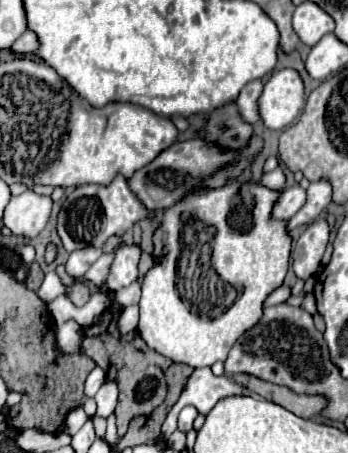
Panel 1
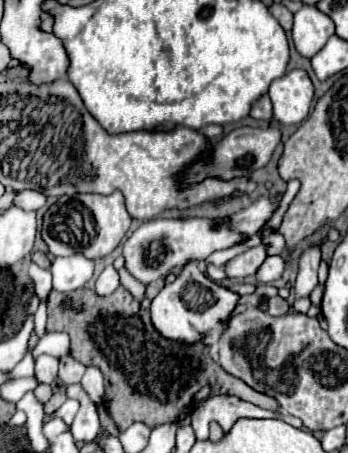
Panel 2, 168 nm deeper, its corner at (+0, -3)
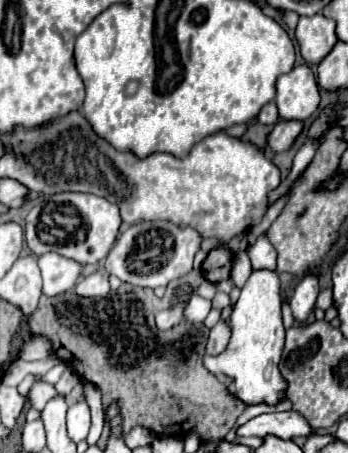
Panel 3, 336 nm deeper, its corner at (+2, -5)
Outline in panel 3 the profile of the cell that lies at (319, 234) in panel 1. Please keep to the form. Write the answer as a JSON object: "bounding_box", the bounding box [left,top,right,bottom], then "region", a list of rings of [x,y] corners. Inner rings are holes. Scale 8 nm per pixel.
{"bounding_box":[289,276,319,322],"region":[[[305,276],[297,286],[295,286],[295,292],[293,292],[293,298],[289,302],[291,306],[291,312],[293,312],[293,318],[295,322],[305,322],[309,318],[309,314],[313,312],[315,308],[315,300],[317,300],[317,294],[319,294],[319,280],[315,276]]]}

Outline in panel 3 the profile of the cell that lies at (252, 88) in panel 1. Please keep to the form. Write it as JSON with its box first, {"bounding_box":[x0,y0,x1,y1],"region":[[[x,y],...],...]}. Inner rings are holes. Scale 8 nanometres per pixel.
{"bounding_box":[257,102,279,124],"region":[[[269,102],[269,104],[265,104],[265,106],[261,108],[261,112],[259,112],[257,120],[259,120],[261,124],[275,124],[275,122],[279,120],[279,110],[277,110],[275,102]]]}

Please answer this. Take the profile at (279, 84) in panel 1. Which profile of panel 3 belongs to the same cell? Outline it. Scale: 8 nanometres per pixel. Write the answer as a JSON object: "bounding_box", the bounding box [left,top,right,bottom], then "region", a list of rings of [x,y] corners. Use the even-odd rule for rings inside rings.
{"bounding_box":[275,64,319,120],"region":[[[307,64],[279,76],[275,104],[283,120],[307,120],[319,108],[319,102],[319,86]]]}

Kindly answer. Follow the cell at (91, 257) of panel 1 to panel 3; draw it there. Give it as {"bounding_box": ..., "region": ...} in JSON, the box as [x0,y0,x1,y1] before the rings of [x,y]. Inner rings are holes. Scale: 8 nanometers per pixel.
{"bounding_box":[37,252,81,296],"region":[[[55,252],[41,254],[37,262],[39,262],[41,276],[43,276],[43,294],[45,296],[57,296],[57,294],[71,290],[81,274],[81,264],[65,256],[57,256]]]}

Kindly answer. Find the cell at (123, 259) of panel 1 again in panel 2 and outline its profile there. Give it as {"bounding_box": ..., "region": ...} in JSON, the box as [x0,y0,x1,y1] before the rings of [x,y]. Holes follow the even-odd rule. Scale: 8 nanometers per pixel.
{"bounding_box":[95,268,119,296],"region":[[[103,268],[103,272],[99,274],[97,278],[97,284],[95,284],[95,292],[99,296],[107,296],[107,294],[113,294],[117,288],[119,288],[119,272],[113,270],[113,268]]]}

